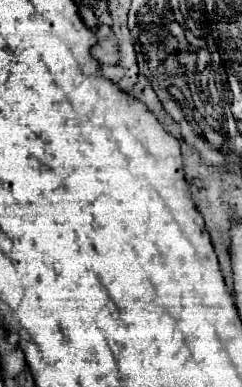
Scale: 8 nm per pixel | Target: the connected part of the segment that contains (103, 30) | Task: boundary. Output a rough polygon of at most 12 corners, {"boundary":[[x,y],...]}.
{"boundary":[[108,25],[96,27],[98,43],[92,57],[98,63],[114,65],[118,55]]}

